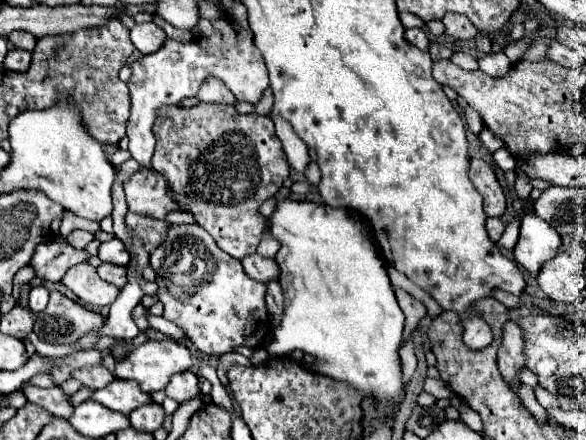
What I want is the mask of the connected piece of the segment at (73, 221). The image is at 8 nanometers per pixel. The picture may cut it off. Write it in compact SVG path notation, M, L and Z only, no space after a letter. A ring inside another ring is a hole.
M65 210L63 218L61 218L61 236L65 238L65 236L67 236L71 230L75 230L75 228L83 228L83 230L89 230L89 232L97 232L97 230L99 230L99 224L87 222L87 220L83 220L83 218L79 218L79 216L73 216L71 212Z

